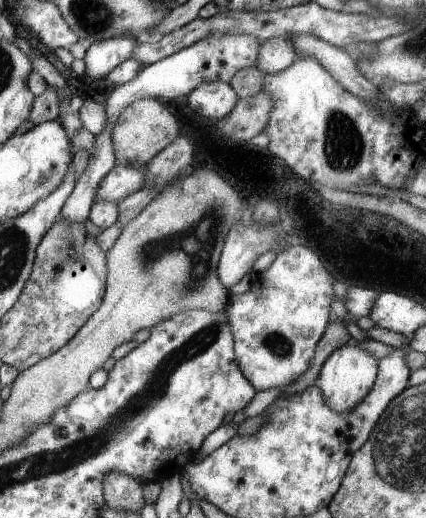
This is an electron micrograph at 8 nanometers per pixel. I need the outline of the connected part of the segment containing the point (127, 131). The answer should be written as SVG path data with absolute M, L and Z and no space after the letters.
M149 97L127 104L116 120L117 122L111 130L111 142L113 142L113 150L115 150L115 165L141 166L141 164L148 164L151 158L154 158L155 154L163 150L167 144L171 144L171 140L179 133L177 120L173 118L173 114L169 114L169 110L163 104Z

